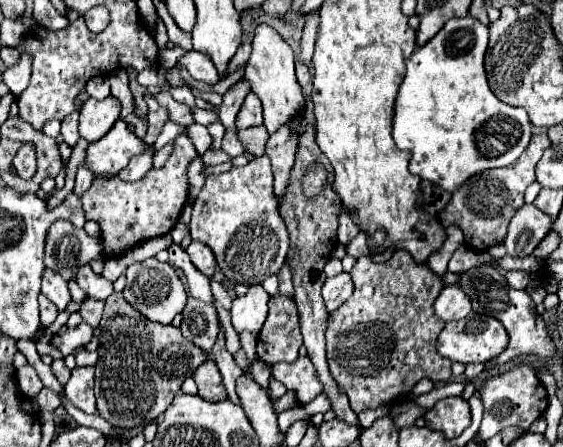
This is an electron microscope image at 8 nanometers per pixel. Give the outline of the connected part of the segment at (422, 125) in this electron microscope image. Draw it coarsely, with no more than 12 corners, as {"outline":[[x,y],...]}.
{"outline":[[450,19],[406,61],[394,143],[458,189],[532,123],[490,91],[488,27]]}

